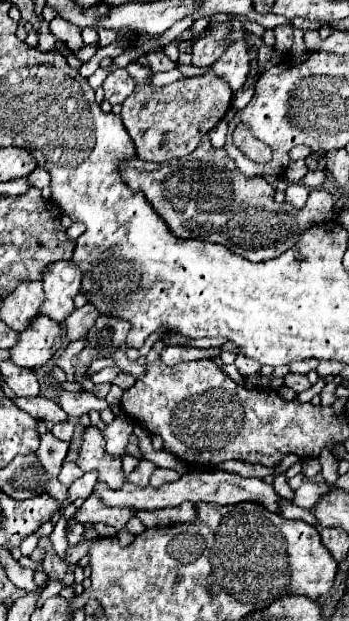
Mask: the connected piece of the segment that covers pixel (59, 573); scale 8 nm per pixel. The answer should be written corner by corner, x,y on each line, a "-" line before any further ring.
41,537
37,545
45,551
45,559
41,563
43,565
43,571
51,579
59,579
63,585
73,585
73,569
69,569
69,565
59,559
59,555
55,553
49,537

